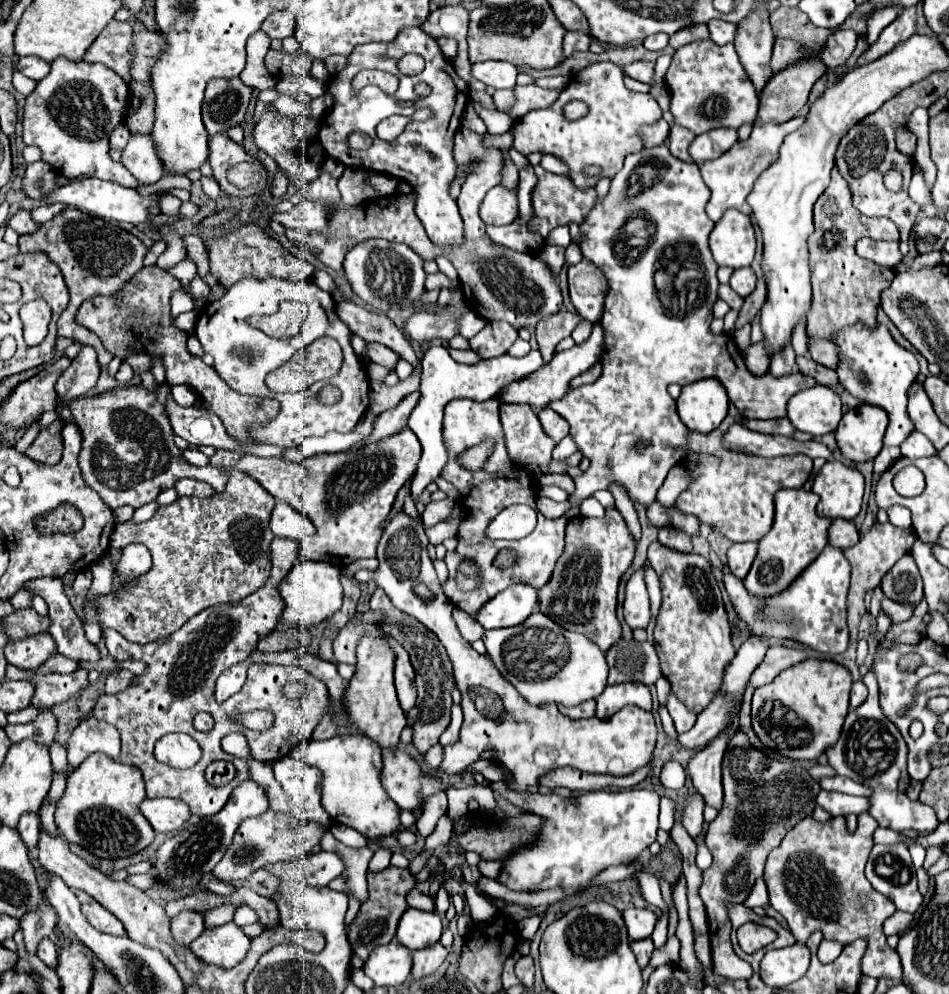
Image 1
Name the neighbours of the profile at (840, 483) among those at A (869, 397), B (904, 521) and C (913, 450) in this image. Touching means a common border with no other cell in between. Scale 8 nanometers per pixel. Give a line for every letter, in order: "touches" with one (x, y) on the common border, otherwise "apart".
A: apart
B: apart
C: apart

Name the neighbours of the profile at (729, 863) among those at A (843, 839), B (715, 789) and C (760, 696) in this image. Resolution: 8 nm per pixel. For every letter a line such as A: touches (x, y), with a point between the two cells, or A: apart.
A: touches (782, 840)
B: touches (721, 776)
C: touches (791, 759)

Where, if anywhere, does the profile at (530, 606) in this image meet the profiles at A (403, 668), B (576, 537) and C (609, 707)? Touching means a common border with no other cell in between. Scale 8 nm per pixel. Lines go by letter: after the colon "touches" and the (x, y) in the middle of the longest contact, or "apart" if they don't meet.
A: apart
B: touches (538, 599)
C: apart

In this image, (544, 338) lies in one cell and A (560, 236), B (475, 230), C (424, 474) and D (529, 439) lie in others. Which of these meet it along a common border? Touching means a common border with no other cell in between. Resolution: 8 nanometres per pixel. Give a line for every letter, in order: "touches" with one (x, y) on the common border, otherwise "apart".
A: apart
B: touches (544, 316)
C: touches (541, 355)
D: apart

